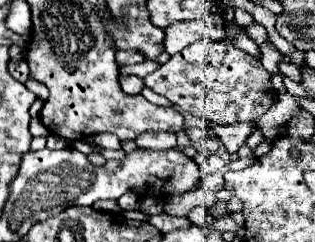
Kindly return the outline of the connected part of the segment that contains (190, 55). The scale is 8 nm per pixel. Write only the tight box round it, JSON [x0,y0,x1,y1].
[142,41,278,125]

